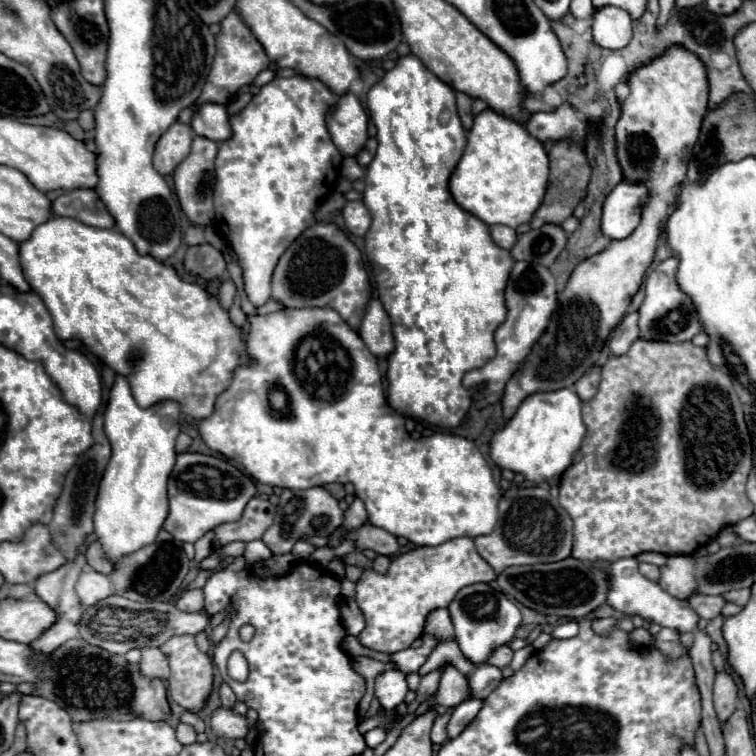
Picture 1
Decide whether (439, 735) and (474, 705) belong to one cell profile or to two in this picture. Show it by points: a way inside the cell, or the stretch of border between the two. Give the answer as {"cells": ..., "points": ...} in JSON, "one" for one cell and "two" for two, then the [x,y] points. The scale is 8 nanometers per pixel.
{"cells":"two","points":[[449,738],[447,726],[450,722],[453,713],[453,708]]}

